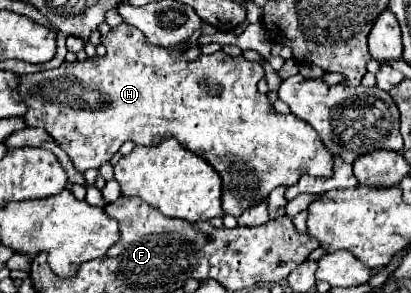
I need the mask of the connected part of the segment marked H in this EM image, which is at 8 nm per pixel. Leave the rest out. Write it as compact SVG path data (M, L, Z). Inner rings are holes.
M126 23L104 35L102 43L108 49L104 57L86 59L82 63L62 63L50 71L22 75L22 85L18 87L22 101L26 101L26 125L46 129L68 153L80 173L100 169L100 165L108 163L126 141L152 145L176 137L182 147L204 157L220 173L224 183L222 209L234 217L240 217L244 209L258 205L274 187L294 185L300 175L332 175L332 155L318 139L318 133L292 113L278 115L268 101L268 95L258 93L256 83L264 77L264 67L260 63L246 61L242 55L230 57L224 51L186 61L180 47L164 49L150 45L142 31Z

